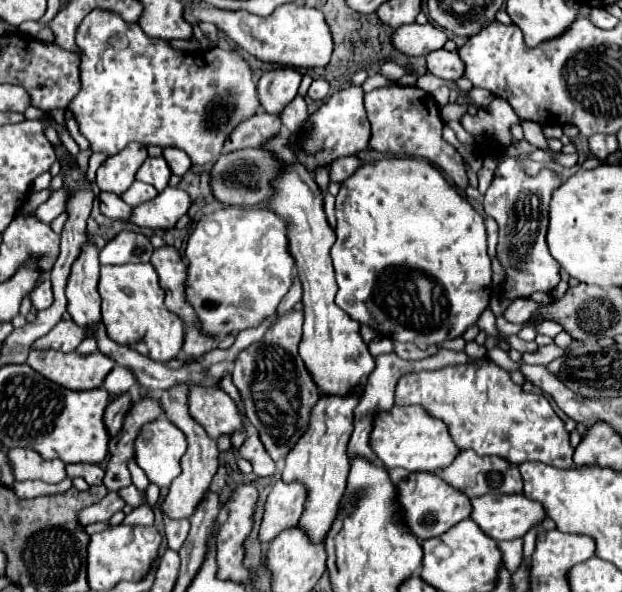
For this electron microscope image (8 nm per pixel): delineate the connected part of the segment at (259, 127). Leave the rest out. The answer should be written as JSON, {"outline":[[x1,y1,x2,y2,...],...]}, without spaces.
{"outline":[[259,111,251,119,241,121,235,127,235,131,229,133,229,139,225,139,221,155,233,153,237,149,261,147,269,137,279,135,279,133,281,133,281,119,277,115]]}

